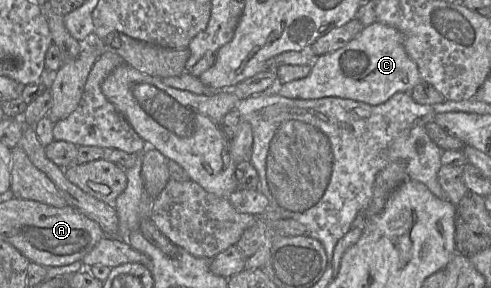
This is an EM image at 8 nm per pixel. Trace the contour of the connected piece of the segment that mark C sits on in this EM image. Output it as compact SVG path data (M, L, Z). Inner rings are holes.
M378 21L364 29L345 46L338 50L316 57L310 74L302 79L288 83L274 83L260 95L278 94L290 99L320 99L339 97L360 101L369 105L380 105L398 92L411 94L412 89L421 81L417 65L408 57L401 33Z

